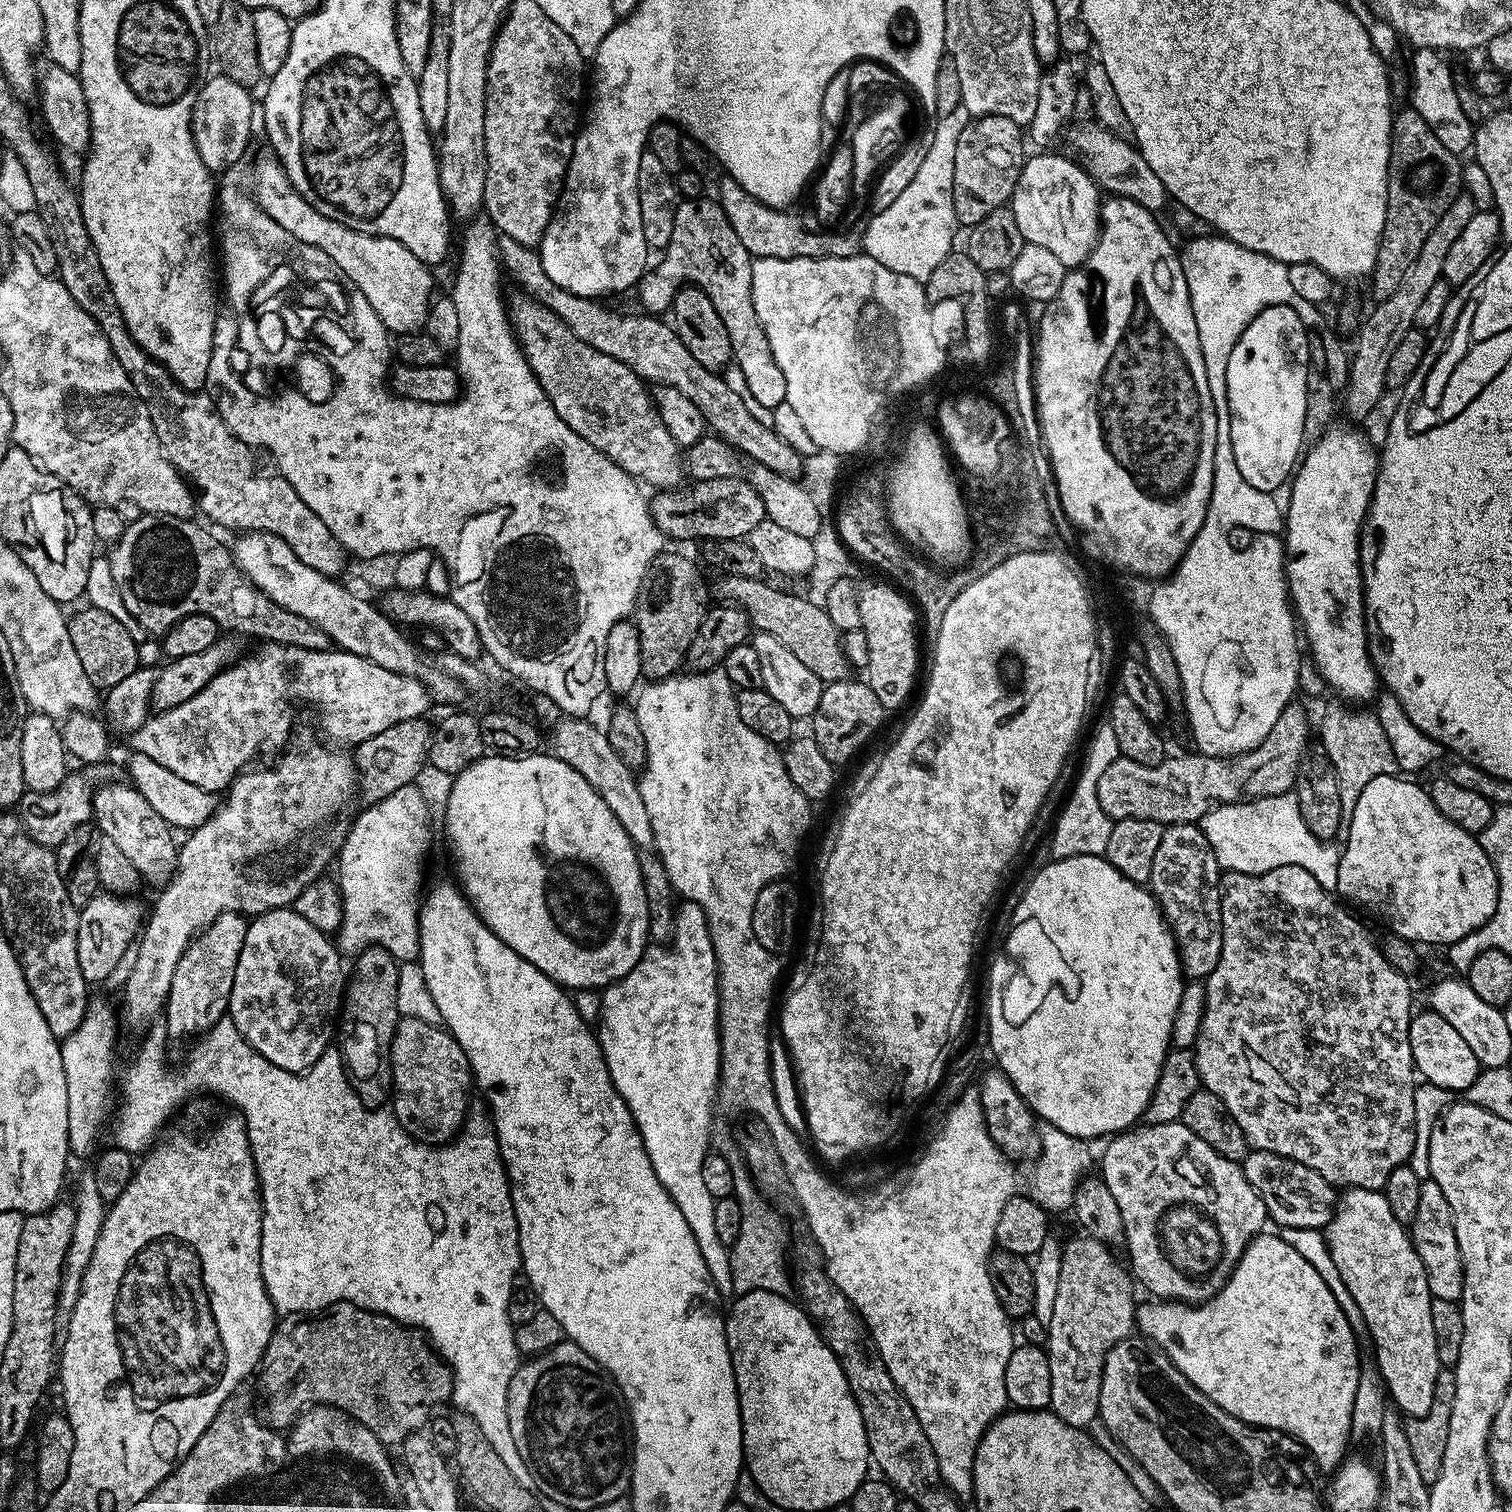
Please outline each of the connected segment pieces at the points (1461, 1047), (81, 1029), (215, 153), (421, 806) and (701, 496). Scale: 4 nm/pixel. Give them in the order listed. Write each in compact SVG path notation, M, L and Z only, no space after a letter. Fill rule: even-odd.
M1423 1010L1415 1013L1408 1027L1410 1048L1413 1065L1417 1073L1432 1085L1441 1087L1451 1092L1464 1092L1474 1083L1482 1065L1474 1057L1474 1052L1465 1041L1462 1040L1458 1030L1446 1022L1437 1012Z
M93 999L88 1005L86 1014L82 1018L82 1022L78 1026L78 1030L74 1030L74 1034L63 1037L60 1045L60 1053L62 1054L62 1070L66 1070L66 1126L68 1127L68 1147L71 1155L84 1156L96 1144L96 1135L100 1132L100 1127L104 1124L104 1111L108 1108L108 1091L112 1088L112 1055L116 1052L116 1020L118 1024L118 1016L112 1013L112 1008L108 1004L103 1004L102 1001Z
M214 74L208 83L202 88L202 96L208 99L208 120L202 120L201 109L193 109L191 132L194 138L195 148L198 150L202 162L208 165L208 169L214 174L223 173L228 167L234 166L239 159L246 156L248 151L248 139L252 136L252 92L247 87L232 82L230 78L221 74Z
M415 783L402 786L402 790L394 790L377 804L368 804L355 817L352 829L348 832L344 845L340 848L338 868L340 864L340 896L344 900L344 917L338 933L338 948L345 957L355 958L363 948L385 948L400 964L400 1014L418 1018L427 1024L441 1023L438 1006L434 1006L434 998L430 998L430 986L426 986L426 978L422 974L419 963L406 964L404 960L415 961L420 955L420 906L422 891L420 883L424 880L424 855L432 844L432 828L428 825L428 800L416 789Z
M740 476L710 478L689 485L689 488L681 486L675 490L660 490L653 495L656 497L651 497L652 517L665 537L694 542L708 539L743 540L750 530L754 530L754 526L758 526L758 522L766 519L766 506L762 506L762 498L758 490L754 490L751 479Z

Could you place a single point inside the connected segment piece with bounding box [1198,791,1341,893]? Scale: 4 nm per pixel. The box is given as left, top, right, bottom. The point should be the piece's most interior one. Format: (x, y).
(1260, 834)

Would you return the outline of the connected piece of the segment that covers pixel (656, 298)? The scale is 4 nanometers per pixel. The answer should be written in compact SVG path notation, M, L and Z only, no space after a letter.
M684 198L677 203L674 234L670 234L670 242L663 253L664 261L656 268L660 288L648 288L641 294L640 304L644 307L641 309L648 314L667 313L682 282L702 289L710 302L714 302L714 310L718 310L718 318L722 318L726 326L726 334L730 334L732 358L735 367L740 367L737 368L738 374L745 379L751 399L776 410L779 404L783 405L786 401L786 377L782 375L778 362L774 362L770 342L766 342L766 330L762 330L762 322L758 322L758 314L754 314L754 258L746 246L738 242L738 234L734 234L734 226L730 226L719 203L715 199L708 199Z

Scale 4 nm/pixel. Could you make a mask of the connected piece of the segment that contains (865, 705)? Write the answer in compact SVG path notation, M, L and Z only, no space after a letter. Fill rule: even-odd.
M863 679L839 680L833 684L825 684L816 712L810 717L810 735L818 742L822 754L826 754L829 762L843 766L879 730L884 716L886 710L882 702L878 702L878 694L874 694L874 690L870 690Z

